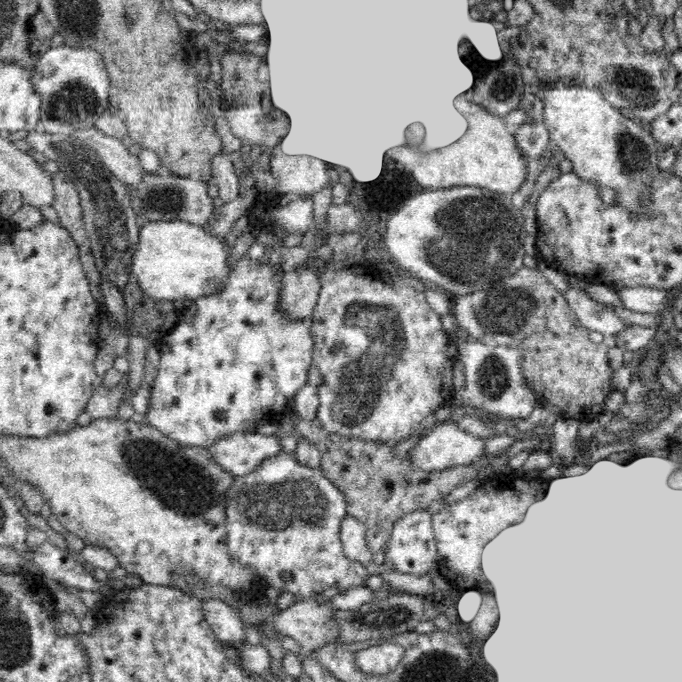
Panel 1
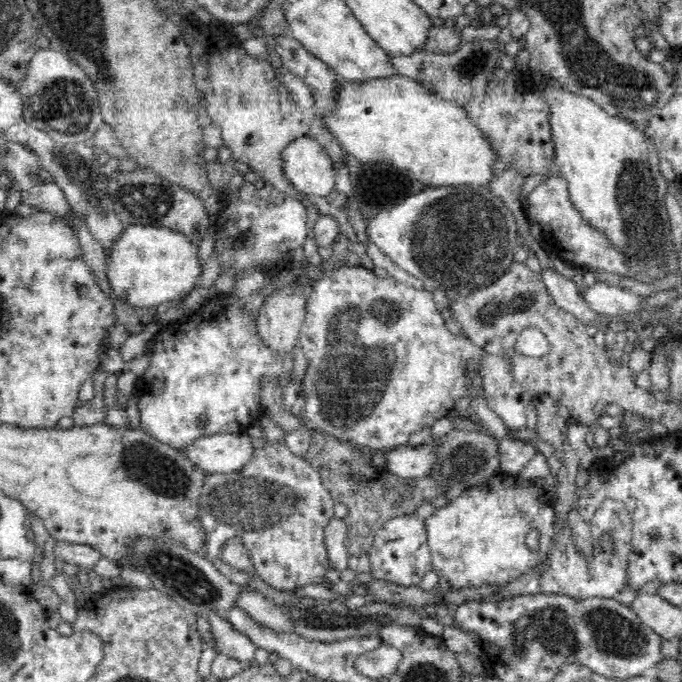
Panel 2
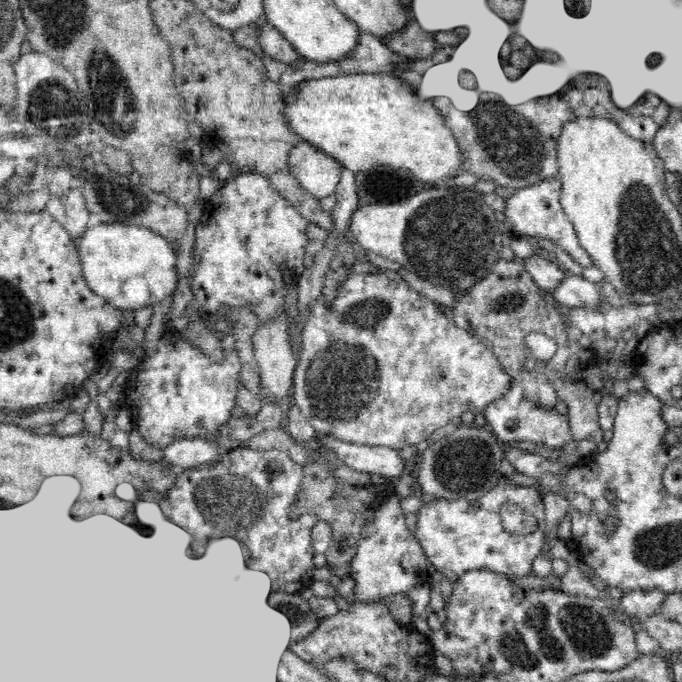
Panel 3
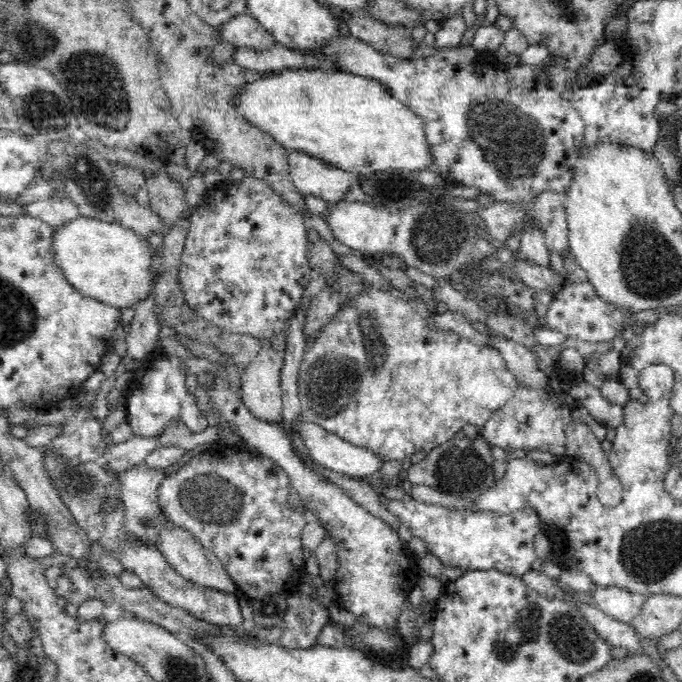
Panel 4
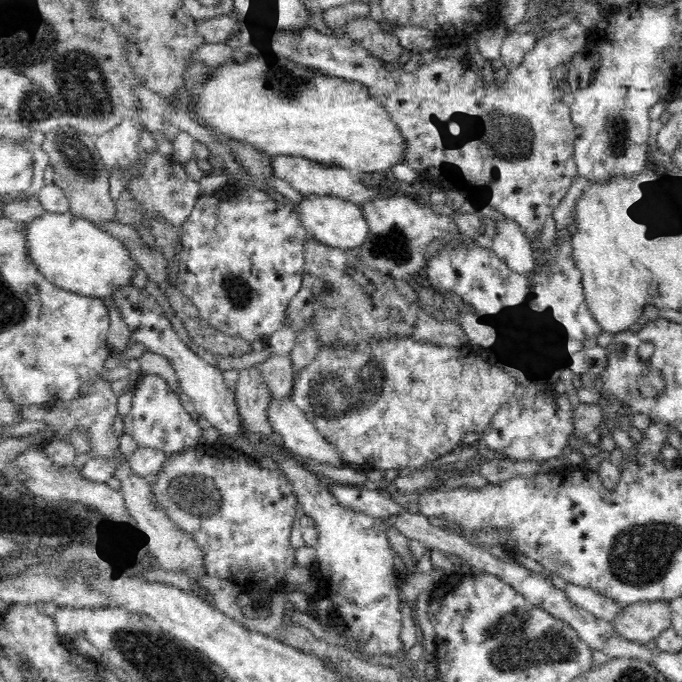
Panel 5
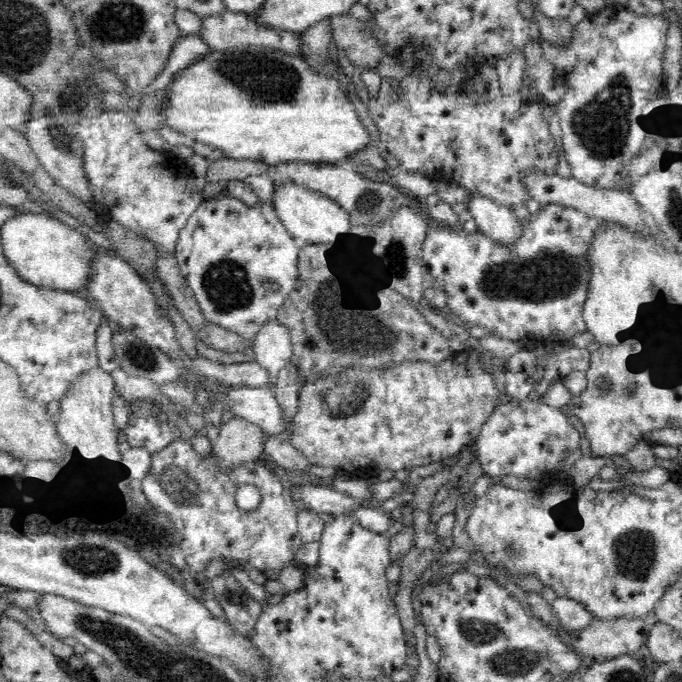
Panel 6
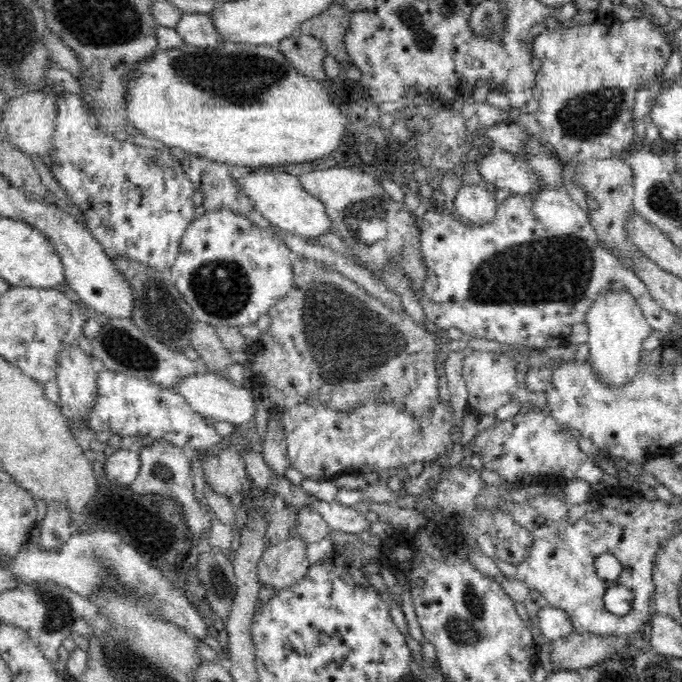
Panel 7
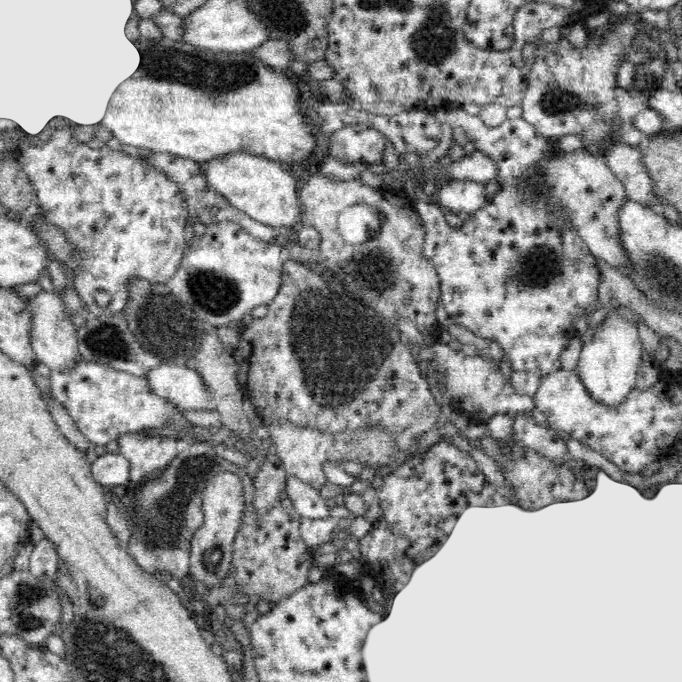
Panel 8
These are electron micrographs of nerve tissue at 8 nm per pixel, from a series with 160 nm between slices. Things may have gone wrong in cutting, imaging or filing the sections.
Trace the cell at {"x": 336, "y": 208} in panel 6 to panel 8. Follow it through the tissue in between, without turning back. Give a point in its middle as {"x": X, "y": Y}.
{"x": 259, "y": 186}

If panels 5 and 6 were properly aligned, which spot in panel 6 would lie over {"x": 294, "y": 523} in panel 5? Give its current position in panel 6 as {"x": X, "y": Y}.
{"x": 294, "y": 523}

